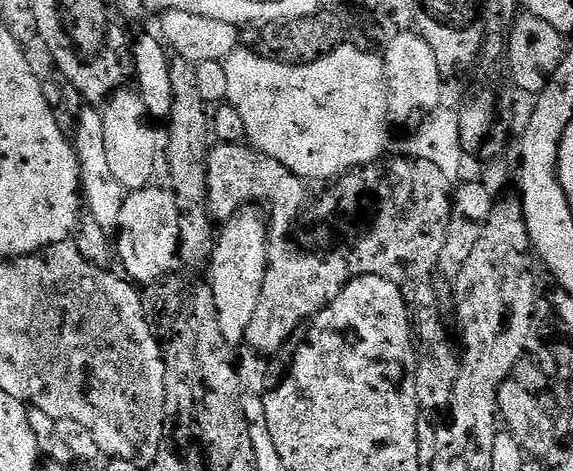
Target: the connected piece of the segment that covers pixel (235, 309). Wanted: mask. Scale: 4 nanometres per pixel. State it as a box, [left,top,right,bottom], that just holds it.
[207,205,268,345]

